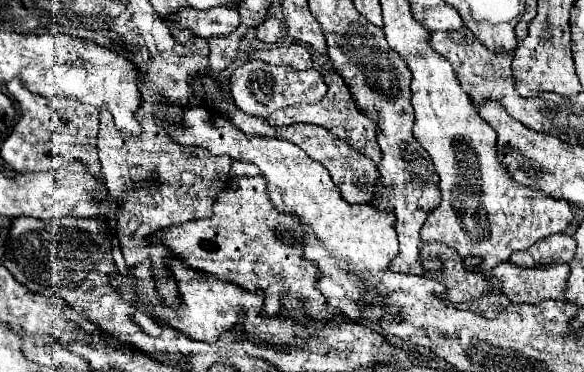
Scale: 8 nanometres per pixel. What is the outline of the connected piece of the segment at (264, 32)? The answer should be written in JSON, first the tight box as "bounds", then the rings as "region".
{"bounds":[257,16,283,44],"region":[[[269,16],[263,20],[263,24],[257,26],[257,38],[261,42],[267,42],[267,44],[277,44],[283,36],[283,28],[281,28],[281,20]]]}

